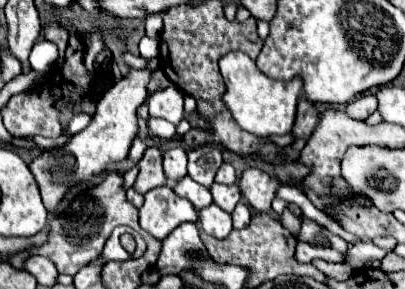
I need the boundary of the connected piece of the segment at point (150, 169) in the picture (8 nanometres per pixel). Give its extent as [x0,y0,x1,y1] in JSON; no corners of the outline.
[134,146,166,194]

